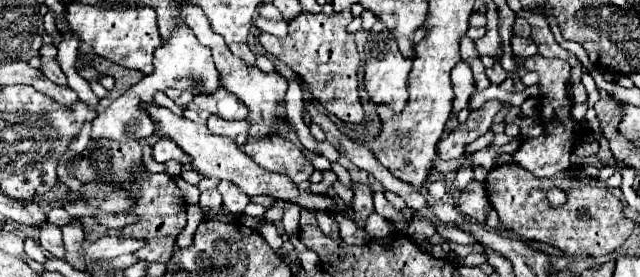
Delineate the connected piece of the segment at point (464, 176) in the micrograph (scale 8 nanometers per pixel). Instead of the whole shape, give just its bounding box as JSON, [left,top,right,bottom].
[454,168,474,192]

